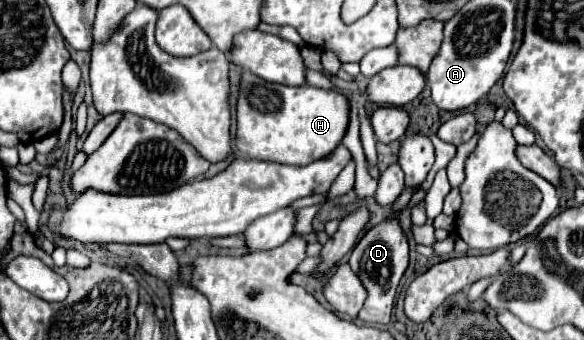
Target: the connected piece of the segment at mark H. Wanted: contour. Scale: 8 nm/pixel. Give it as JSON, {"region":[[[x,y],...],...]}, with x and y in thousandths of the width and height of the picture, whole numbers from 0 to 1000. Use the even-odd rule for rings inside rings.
{"region":[[[416,209],[406,285],[402,438],[426,468],[526,485],[560,462],[587,409],[598,362],[594,291],[574,268],[515,250],[488,256]]]}

